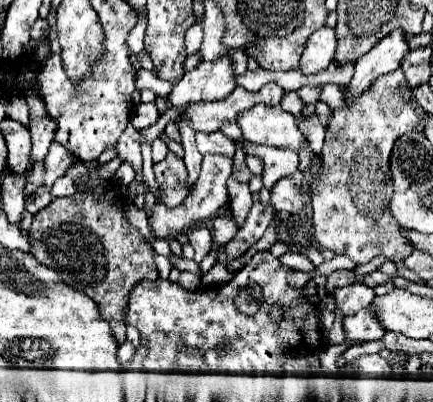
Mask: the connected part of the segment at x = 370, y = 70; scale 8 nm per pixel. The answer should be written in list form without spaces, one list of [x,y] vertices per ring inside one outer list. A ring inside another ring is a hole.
[[[394,31],[384,37],[384,41],[380,41],[372,51],[360,57],[360,61],[356,61],[354,77],[346,85],[344,95],[356,97],[356,93],[362,93],[368,85],[372,85],[372,81],[376,81],[376,77],[396,71],[408,51],[410,49],[402,31]]]

